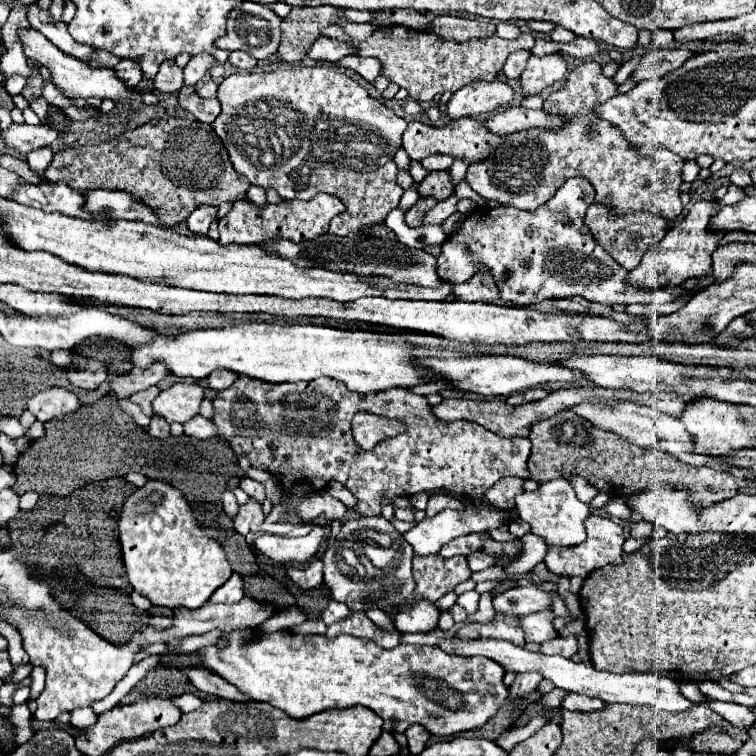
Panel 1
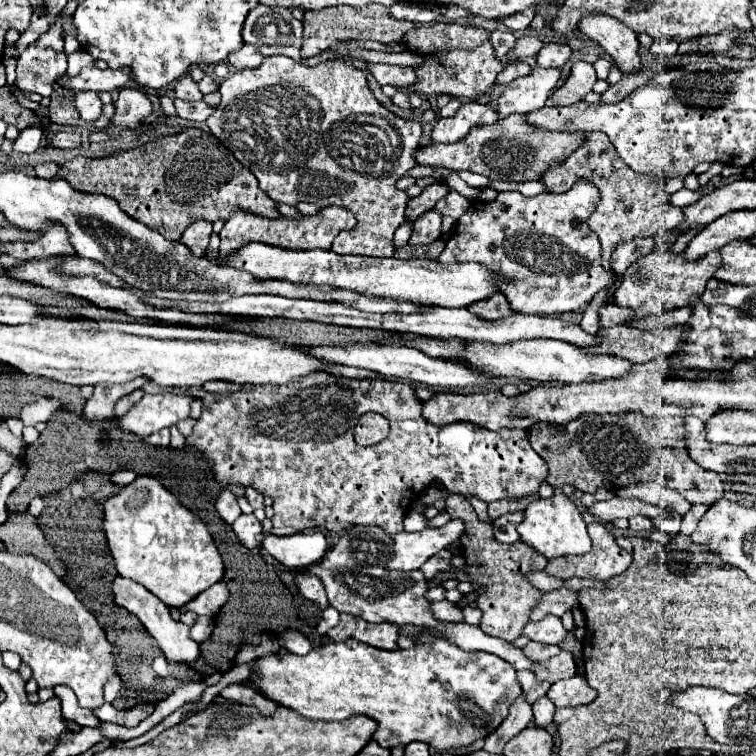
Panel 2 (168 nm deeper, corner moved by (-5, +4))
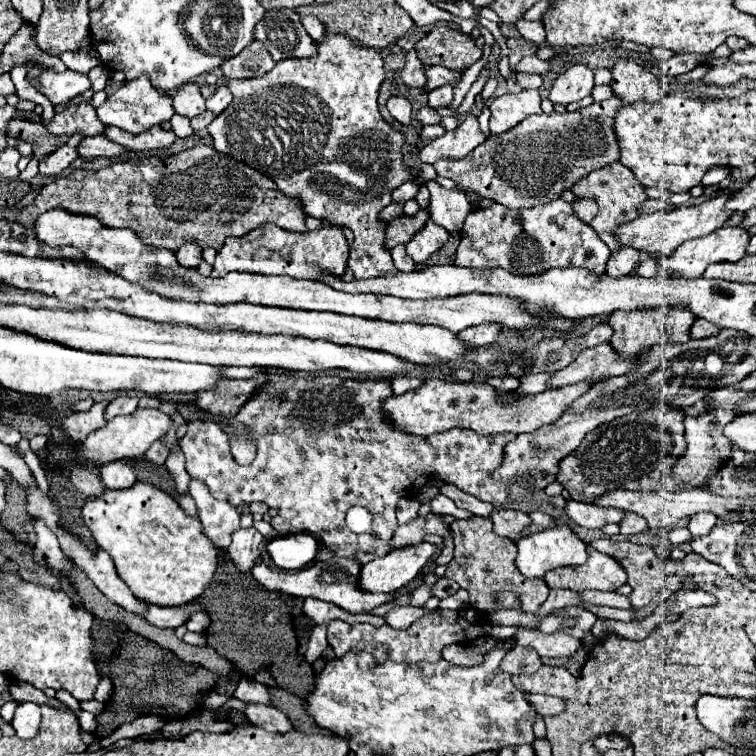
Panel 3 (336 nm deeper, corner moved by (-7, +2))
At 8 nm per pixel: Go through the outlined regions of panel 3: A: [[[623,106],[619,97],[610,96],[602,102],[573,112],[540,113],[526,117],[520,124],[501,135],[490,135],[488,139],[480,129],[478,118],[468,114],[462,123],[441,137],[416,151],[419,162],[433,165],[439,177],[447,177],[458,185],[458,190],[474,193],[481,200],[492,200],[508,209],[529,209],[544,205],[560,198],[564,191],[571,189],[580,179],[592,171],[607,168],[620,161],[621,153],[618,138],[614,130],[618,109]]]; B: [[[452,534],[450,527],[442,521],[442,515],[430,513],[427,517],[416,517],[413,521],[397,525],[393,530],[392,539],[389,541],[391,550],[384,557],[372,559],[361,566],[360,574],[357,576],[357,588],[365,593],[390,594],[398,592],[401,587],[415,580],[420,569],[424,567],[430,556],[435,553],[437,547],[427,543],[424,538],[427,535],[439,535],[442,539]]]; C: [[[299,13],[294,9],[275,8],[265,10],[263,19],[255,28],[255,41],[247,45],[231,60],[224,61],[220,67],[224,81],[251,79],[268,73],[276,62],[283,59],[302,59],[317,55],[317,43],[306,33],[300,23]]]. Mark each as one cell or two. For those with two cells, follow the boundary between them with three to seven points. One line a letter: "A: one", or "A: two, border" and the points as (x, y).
A: two, border (486, 140), (462, 159), (438, 159), (432, 164)
B: two, border (424, 542), (413, 544), (410, 547), (394, 548), (391, 550)
C: two, border (255, 40), (258, 39), (276, 61)

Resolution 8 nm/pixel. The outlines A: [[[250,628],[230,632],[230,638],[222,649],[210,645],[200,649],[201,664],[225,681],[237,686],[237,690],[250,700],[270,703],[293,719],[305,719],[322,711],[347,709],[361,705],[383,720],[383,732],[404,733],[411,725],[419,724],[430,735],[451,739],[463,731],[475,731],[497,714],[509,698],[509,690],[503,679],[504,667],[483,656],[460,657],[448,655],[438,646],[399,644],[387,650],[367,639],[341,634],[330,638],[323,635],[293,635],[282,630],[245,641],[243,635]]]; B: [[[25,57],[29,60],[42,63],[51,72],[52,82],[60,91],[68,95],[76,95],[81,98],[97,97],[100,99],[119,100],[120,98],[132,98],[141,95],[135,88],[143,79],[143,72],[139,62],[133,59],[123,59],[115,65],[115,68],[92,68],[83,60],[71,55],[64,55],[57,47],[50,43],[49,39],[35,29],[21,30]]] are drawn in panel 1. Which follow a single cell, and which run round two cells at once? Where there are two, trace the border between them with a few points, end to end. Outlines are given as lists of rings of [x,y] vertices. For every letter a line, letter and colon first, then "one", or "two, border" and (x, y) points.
A: one
B: two, border (114, 68), (115, 75), (128, 87), (134, 88)

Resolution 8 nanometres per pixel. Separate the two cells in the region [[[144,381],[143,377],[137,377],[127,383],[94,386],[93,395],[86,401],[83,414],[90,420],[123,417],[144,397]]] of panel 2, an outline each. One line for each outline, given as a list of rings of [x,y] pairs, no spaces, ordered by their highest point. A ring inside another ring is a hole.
[[[143,377],[122,384],[99,384],[94,386],[93,395],[86,401],[83,414],[90,420],[104,420],[115,416],[118,400],[144,386]]]
[[[142,388],[136,389],[133,393],[129,393],[128,395],[125,395],[125,397],[122,397],[122,399],[118,400],[118,403],[116,403],[114,414],[118,417],[123,417],[129,409],[132,408],[132,406],[135,403],[139,403],[140,399],[144,397],[144,390]]]

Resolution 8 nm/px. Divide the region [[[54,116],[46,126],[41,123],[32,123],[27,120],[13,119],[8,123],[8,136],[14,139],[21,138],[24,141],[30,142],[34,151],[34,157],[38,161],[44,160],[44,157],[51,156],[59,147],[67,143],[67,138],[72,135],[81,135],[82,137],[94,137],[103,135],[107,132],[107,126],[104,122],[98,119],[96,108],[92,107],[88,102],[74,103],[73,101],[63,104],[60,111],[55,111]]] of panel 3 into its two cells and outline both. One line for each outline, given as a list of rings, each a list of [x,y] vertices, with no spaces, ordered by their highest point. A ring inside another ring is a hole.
[[[88,102],[63,104],[60,111],[55,111],[54,116],[45,129],[57,136],[81,135],[82,137],[94,137],[107,132],[107,126],[98,119],[96,108]]]
[[[16,119],[8,123],[8,136],[30,142],[34,151],[33,156],[38,161],[42,161],[44,157],[55,153],[59,147],[67,143],[68,138],[67,136],[57,136],[49,133],[42,122],[32,123],[32,121]]]

